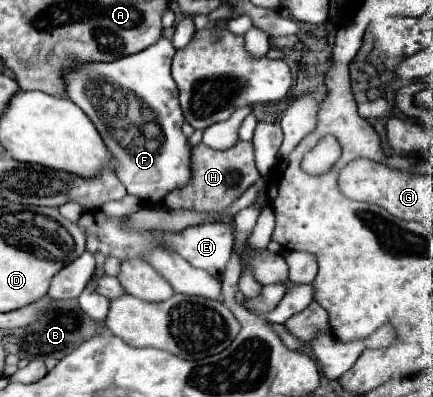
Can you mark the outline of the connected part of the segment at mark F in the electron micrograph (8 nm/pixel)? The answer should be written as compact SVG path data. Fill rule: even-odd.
M161 38L157 44L141 50L139 54L129 54L125 58L117 58L117 62L85 62L85 66L73 66L73 72L65 70L65 94L71 102L75 102L95 124L107 148L113 154L113 166L127 188L129 194L139 196L149 204L161 202L171 190L185 186L189 182L189 164L191 164L191 148L187 138L181 132L183 112L179 106L177 86L171 78L171 60L175 48L167 38Z

